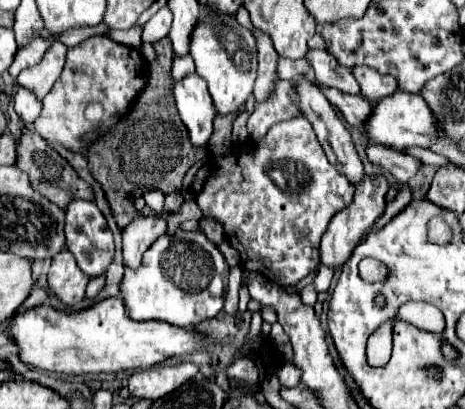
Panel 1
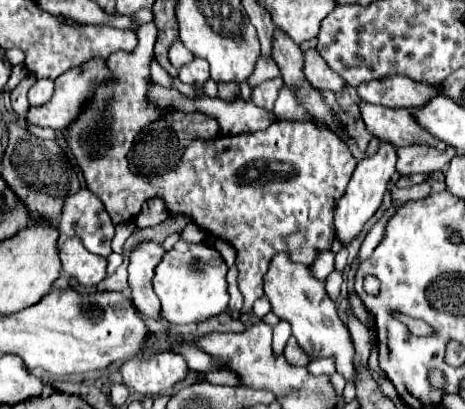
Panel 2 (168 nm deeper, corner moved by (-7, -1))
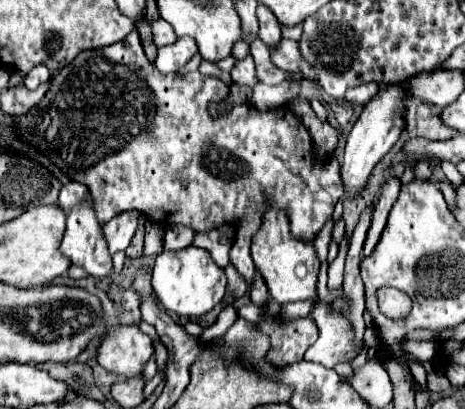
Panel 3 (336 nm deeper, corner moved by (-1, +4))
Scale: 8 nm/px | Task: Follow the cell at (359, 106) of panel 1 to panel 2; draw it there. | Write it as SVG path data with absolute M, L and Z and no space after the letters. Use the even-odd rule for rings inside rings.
M361 102L361 116L375 138L389 142L396 148L401 146L401 142L429 144L435 146L437 150L447 148L445 142L437 140L423 126L419 126L413 112L407 108L383 108L383 106L371 106Z

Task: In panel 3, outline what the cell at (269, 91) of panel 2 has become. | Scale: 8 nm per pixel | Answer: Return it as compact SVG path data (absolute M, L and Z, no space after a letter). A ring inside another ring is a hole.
M247 57L247 59L239 61L237 67L231 71L231 77L233 77L233 81L237 85L249 85L249 87L257 85L259 79L257 79L257 73L255 73L255 61L253 61L253 57Z

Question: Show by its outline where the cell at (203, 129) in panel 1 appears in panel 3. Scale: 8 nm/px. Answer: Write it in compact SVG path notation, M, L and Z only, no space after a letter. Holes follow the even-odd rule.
M179 37L173 45L161 47L157 51L153 65L159 73L177 73L181 67L185 67L187 61L193 59L193 55L197 55L195 41L191 37Z

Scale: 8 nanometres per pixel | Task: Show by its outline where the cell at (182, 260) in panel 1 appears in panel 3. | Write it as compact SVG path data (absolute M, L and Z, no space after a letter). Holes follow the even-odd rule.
M189 245L181 251L163 251L153 267L153 291L169 313L181 317L201 317L211 311L225 295L227 277L221 267L209 257L209 251Z

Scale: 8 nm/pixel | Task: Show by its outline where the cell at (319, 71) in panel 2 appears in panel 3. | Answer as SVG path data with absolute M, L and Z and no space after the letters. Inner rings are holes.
M283 39L281 45L275 51L271 51L271 61L283 71L299 71L307 81L317 81L315 77L317 73L305 61L305 57L301 57L301 51L297 49L297 41Z

